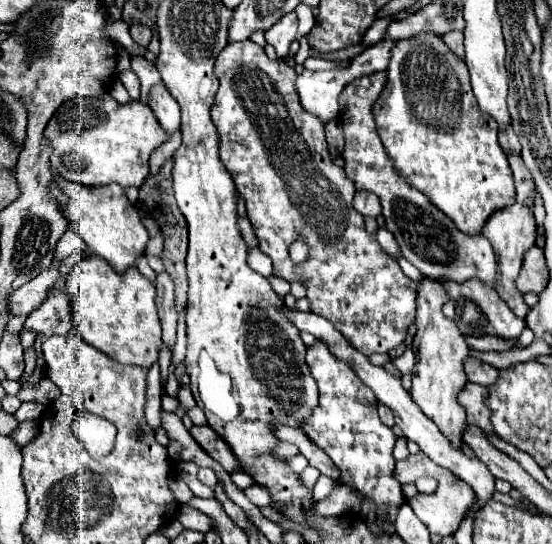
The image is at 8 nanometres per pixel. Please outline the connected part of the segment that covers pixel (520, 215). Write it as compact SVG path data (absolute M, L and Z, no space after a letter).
M510 155L510 167L514 171L514 185L516 185L516 203L500 209L498 213L494 213L488 223L482 229L482 235L488 237L494 255L496 255L496 265L498 265L498 281L496 281L496 291L498 295L506 301L506 305L510 305L510 309L514 309L516 317L526 317L526 313L530 311L530 307L524 303L524 295L516 289L514 281L520 273L522 267L522 259L526 249L530 249L536 241L536 221L532 215L532 205L534 205L534 181L530 171L526 169L526 165L522 163L522 159L518 159L516 155Z

